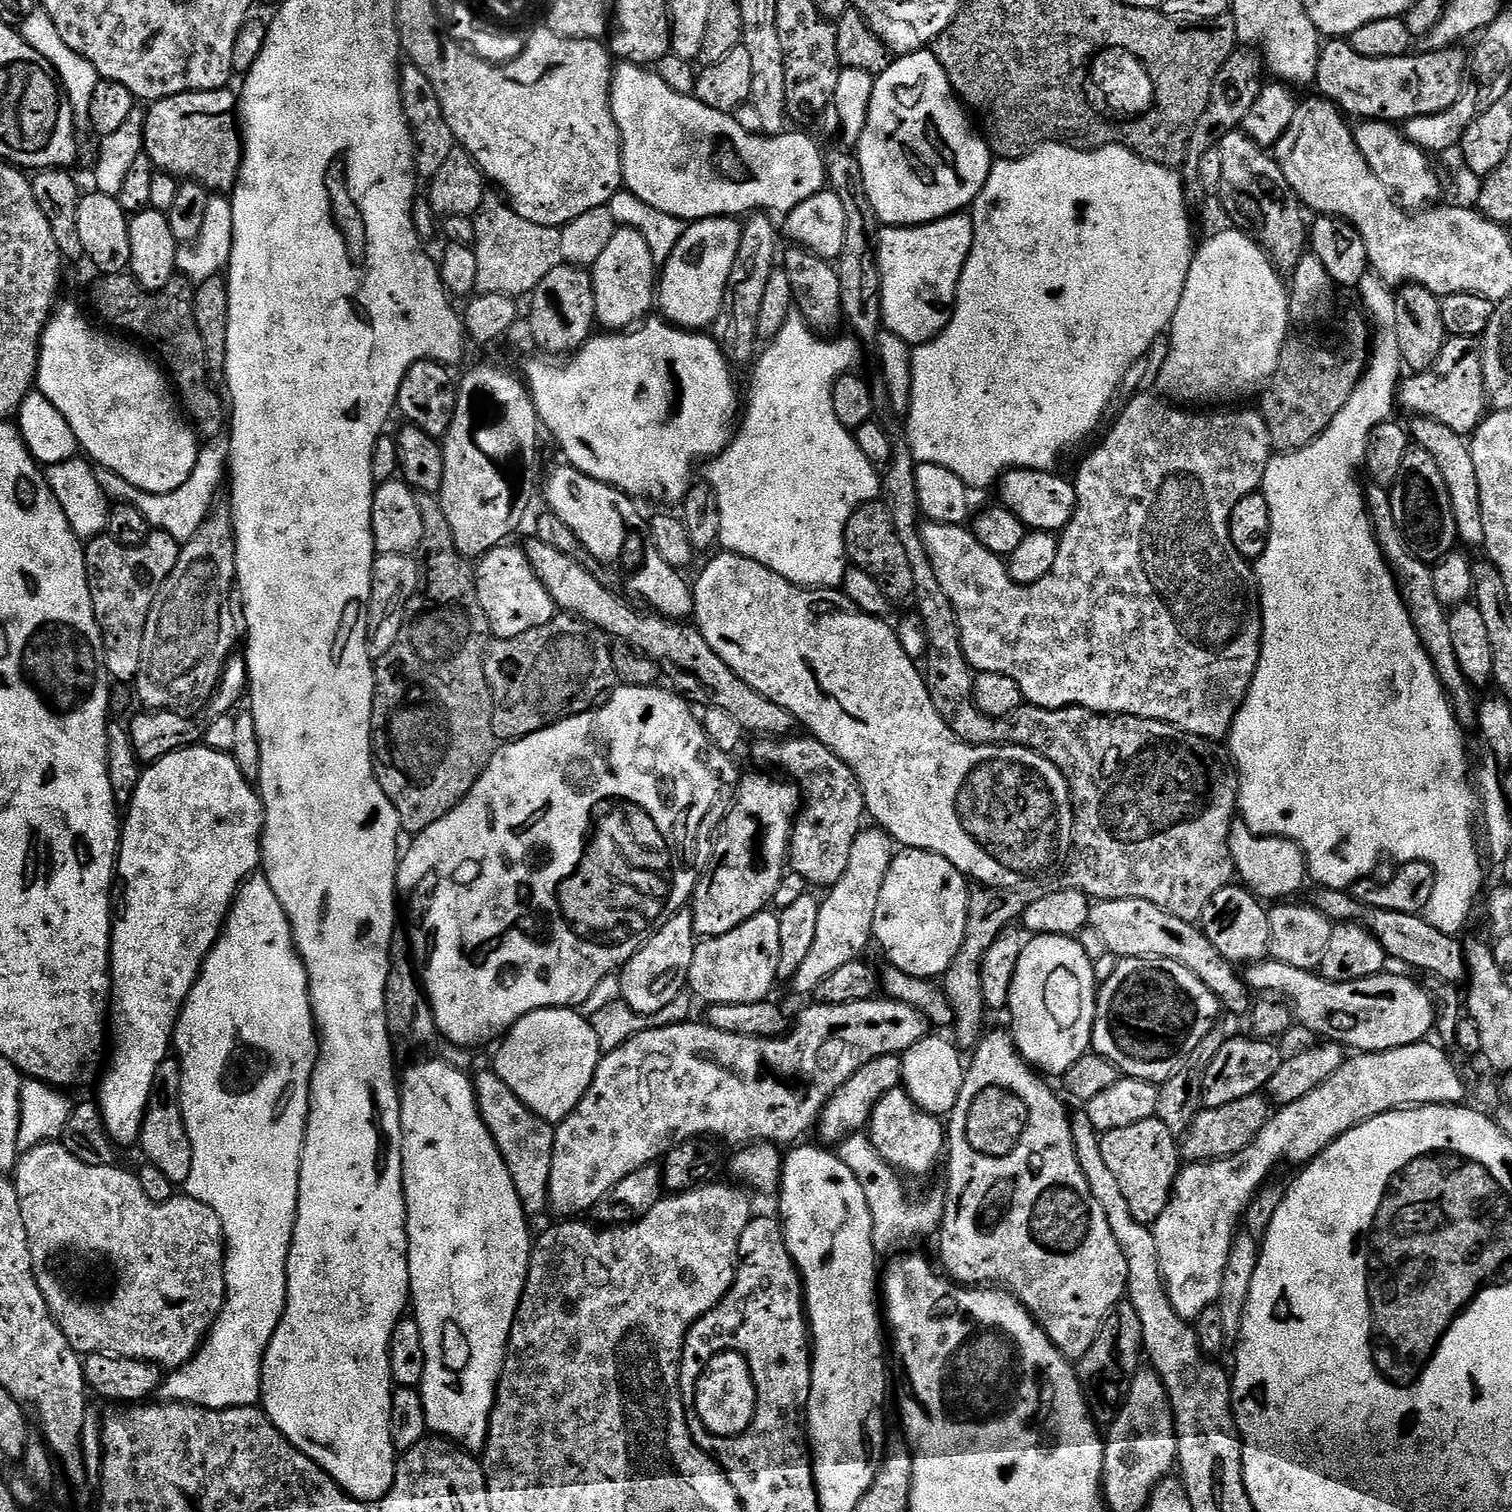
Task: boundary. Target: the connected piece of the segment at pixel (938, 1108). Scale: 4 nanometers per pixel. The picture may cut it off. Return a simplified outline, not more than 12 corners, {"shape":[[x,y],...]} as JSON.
{"shape":[[951,1039],[907,1045],[902,1087],[931,1116],[958,1102],[966,1064]]}

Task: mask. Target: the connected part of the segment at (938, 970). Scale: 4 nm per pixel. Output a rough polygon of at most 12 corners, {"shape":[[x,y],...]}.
{"shape":[[904,848],[872,927],[887,963],[943,977],[966,934],[970,884]]}

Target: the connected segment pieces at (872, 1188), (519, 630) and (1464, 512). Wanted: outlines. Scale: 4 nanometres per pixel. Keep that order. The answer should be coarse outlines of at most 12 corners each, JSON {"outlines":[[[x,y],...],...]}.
{"outlines":[[[863,1131],[836,1153],[871,1214],[877,1255],[935,1237],[943,1191],[908,1202],[905,1179]],[[523,547],[475,565],[478,601],[497,640],[558,614]],[[1417,416],[1410,436],[1446,482],[1459,543],[1486,538],[1469,441]]]}

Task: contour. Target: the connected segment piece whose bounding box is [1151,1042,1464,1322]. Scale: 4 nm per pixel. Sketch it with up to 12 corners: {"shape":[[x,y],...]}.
{"shape":[[1428,1043],[1349,1055],[1246,1150],[1181,1167],[1151,1225],[1181,1318],[1219,1301],[1248,1204],[1387,1112],[1463,1101]]}

